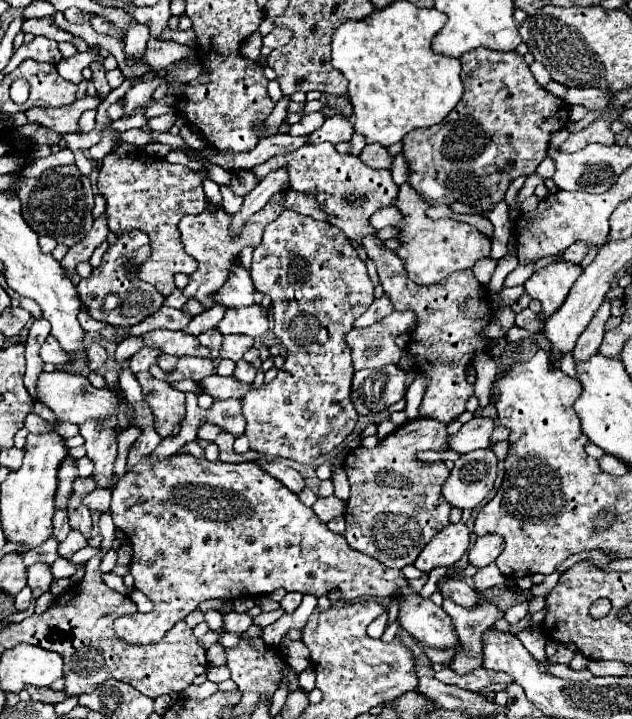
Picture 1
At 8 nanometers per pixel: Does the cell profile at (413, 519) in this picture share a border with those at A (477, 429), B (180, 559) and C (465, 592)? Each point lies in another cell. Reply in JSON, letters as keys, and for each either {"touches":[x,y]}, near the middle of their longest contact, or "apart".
{"A":{"touches":[445,442]},"B":{"touches":[368,555]},"C":"apart"}

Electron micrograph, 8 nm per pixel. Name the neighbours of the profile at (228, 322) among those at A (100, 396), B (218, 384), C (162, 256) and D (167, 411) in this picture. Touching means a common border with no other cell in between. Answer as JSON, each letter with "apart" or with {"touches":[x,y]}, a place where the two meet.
{"A":"apart","B":"apart","C":"apart","D":"apart"}

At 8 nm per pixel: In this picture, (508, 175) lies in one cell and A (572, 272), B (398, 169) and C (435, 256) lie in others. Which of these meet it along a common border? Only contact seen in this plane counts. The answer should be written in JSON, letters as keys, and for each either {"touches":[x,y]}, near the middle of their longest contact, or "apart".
{"A":"apart","B":{"touches":[407,166]},"C":{"touches":[418,194]}}

